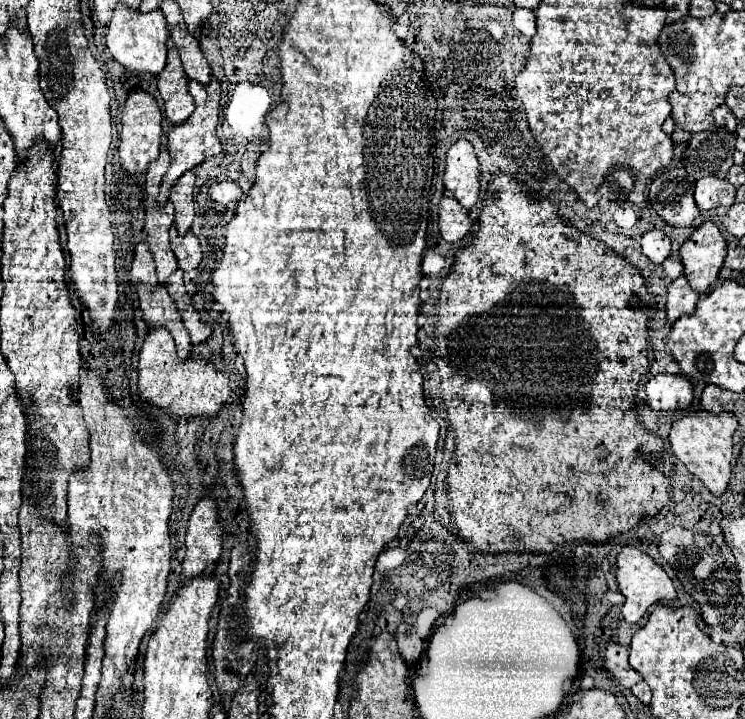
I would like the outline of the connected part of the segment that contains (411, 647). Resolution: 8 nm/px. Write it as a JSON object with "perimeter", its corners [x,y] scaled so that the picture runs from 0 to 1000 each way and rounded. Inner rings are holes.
{"perimeter":[[[538,866],[530,878],[530,892],[533,892],[533,900],[536,900],[536,908],[538,914],[544,917],[546,925],[557,925],[562,917],[565,917],[565,908],[570,903],[570,894],[568,889],[557,880],[554,869],[546,869],[546,866]]]}

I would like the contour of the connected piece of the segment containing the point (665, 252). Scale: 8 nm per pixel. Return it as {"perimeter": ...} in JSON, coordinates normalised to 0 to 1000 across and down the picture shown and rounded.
{"perimeter":[[[877,318],[877,321],[868,321],[860,332],[860,344],[863,344],[863,352],[877,363],[877,366],[890,366],[898,355],[901,355],[901,338],[898,338],[898,330],[885,321],[885,318]]]}

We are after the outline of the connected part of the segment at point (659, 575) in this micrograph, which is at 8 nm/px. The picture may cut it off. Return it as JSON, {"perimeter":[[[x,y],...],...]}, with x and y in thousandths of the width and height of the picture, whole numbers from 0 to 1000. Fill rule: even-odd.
{"perimeter":[[[847,758],[836,761],[834,769],[828,772],[828,811],[831,811],[834,825],[839,828],[839,841],[834,844],[834,855],[844,866],[858,866],[874,841],[901,839],[909,830],[903,808],[890,794],[890,789],[882,786],[868,769]]]}

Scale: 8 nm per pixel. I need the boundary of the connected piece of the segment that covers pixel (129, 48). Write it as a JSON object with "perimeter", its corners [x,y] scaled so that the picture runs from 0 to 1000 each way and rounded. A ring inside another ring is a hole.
{"perimeter":[[[157,7],[152,24],[144,35],[144,68],[149,76],[176,99],[197,99],[197,102],[216,102],[224,82],[224,60],[227,43],[221,35],[221,24],[213,13],[189,18],[187,13],[176,13],[168,7]]]}

